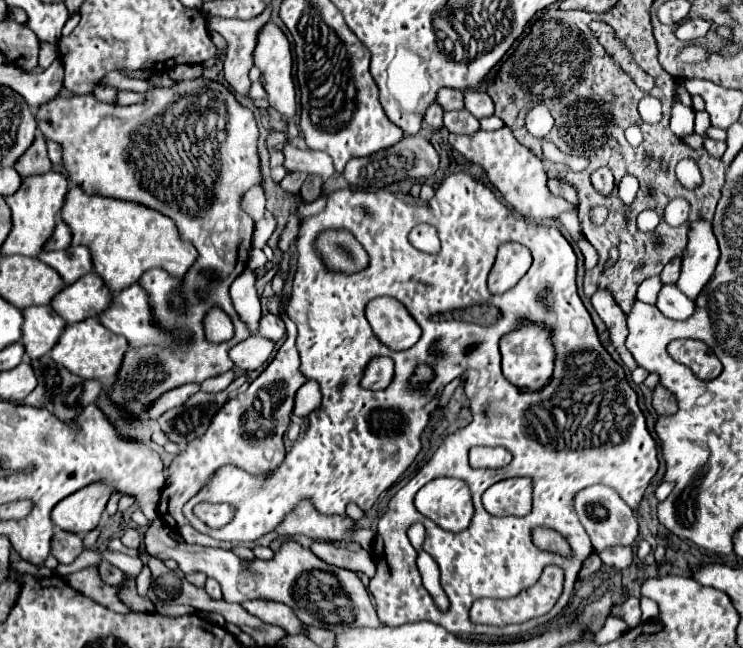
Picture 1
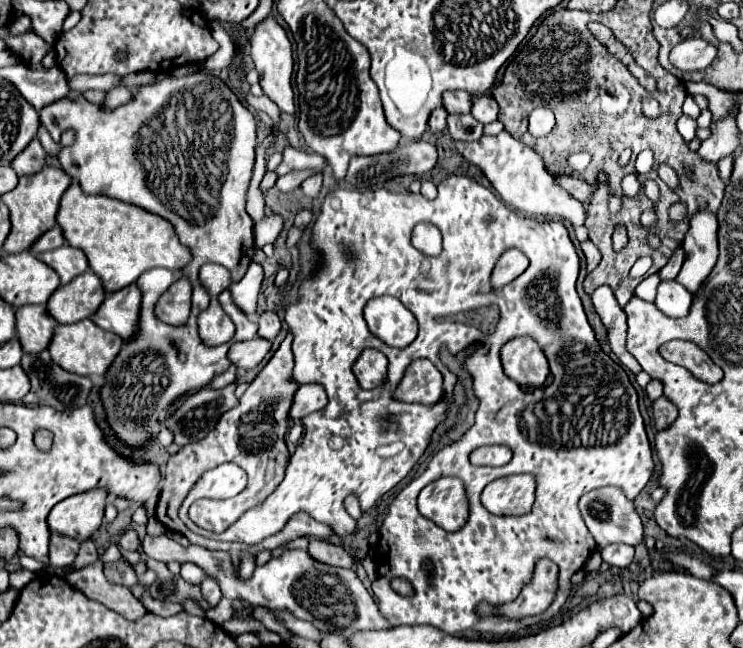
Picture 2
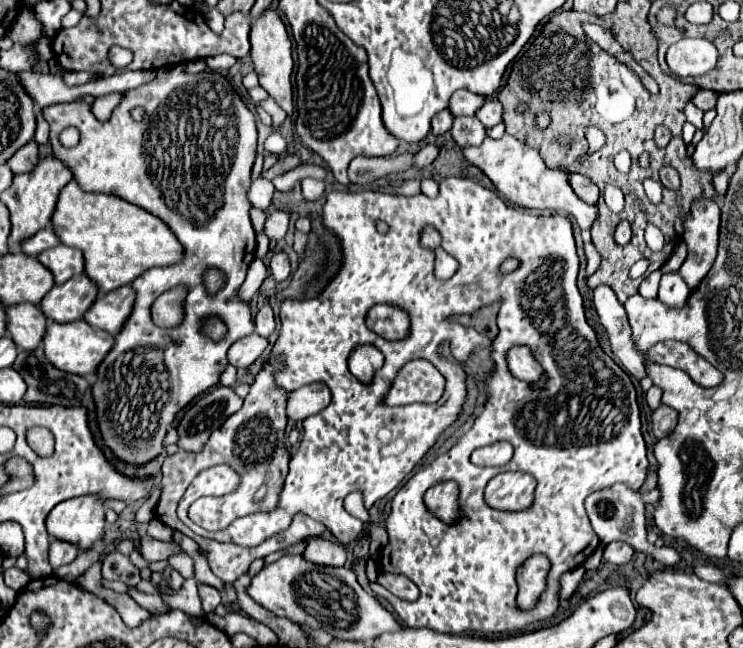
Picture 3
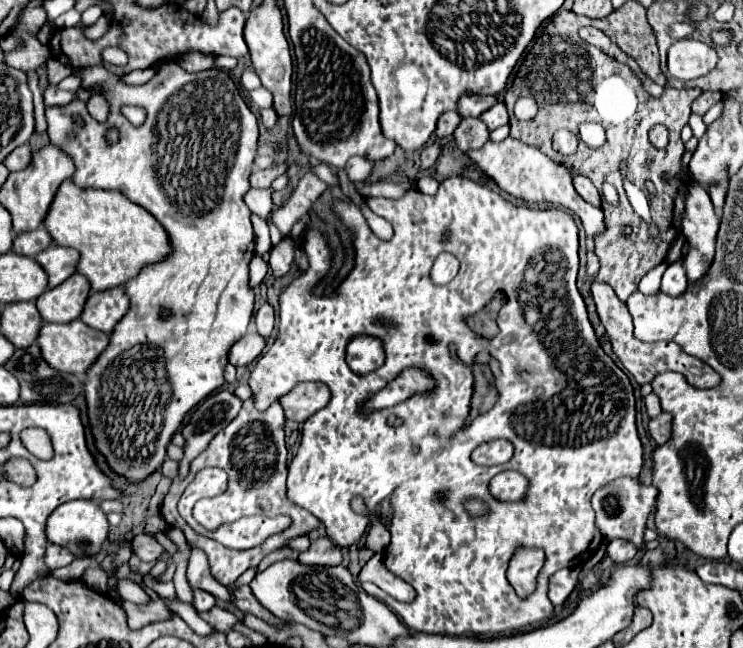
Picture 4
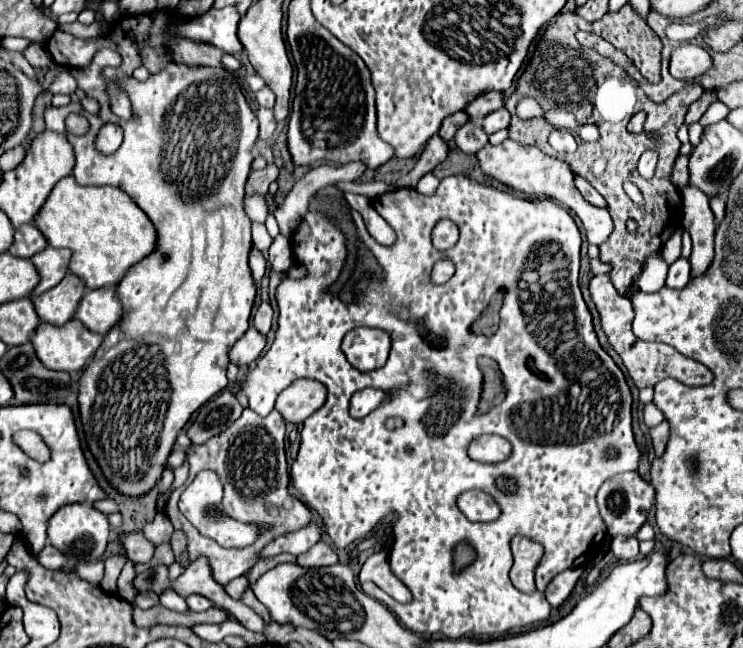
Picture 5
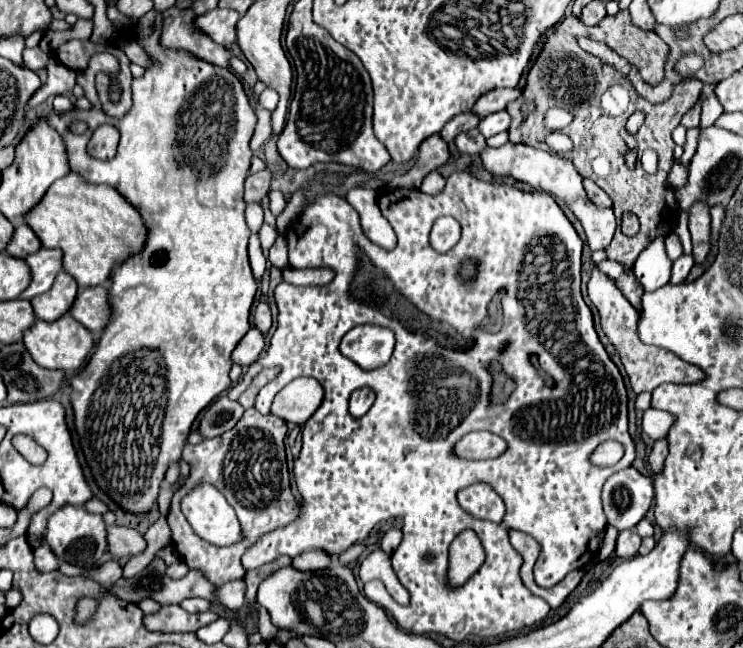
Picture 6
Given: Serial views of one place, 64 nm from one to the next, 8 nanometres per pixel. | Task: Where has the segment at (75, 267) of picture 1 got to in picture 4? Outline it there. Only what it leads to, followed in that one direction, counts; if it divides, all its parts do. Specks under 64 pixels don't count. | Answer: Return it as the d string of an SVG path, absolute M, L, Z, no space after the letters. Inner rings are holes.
M54 244L46 250L42 250L36 256L36 260L48 272L48 278L50 278L48 286L56 288L58 284L62 284L66 278L70 278L78 270L80 254L74 248L64 248L64 246Z

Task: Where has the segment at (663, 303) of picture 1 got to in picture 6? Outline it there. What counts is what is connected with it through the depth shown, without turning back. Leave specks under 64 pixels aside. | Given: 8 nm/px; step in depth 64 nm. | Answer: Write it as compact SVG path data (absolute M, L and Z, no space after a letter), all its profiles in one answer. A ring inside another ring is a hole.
M680 256L678 260L674 260L672 264L672 278L670 278L670 284L684 284L690 270L694 266L694 258L692 256Z

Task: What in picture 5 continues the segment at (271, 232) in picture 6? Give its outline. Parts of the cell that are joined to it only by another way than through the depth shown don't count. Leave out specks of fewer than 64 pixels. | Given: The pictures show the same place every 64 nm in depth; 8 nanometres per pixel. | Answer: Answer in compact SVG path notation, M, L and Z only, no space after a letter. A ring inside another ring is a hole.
M252 222L252 240L254 240L254 246L262 254L266 254L268 248L270 248L270 244L272 244L272 238L270 238L266 226L264 224L258 224L258 222Z

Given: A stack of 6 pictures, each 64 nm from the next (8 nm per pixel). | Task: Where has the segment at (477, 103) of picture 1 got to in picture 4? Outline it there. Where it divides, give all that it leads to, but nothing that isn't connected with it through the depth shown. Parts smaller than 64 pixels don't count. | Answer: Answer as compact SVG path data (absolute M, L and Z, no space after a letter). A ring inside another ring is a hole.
M498 100L492 108L488 108L486 112L480 114L480 120L488 126L488 130L494 130L494 128L498 128L498 126L508 124L508 112L506 112L504 102Z

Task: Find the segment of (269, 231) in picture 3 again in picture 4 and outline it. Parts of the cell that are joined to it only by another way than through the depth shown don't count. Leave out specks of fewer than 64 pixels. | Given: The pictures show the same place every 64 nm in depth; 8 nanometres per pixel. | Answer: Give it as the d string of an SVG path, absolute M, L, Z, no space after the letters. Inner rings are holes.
M311 171L306 172L288 202L270 214L270 222L280 230L282 236L290 234L292 226L308 213L314 202L327 189L327 184L313 175L315 174Z

